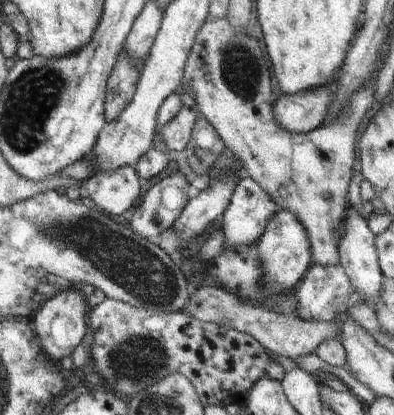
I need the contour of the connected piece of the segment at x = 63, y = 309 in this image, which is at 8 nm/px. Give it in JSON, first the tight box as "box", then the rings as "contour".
{"box":[34,289,88,362],"contour":[[[73,289],[48,298],[44,305],[38,307],[38,312],[34,313],[34,333],[41,351],[48,359],[61,362],[64,357],[66,360],[67,356],[74,353],[87,332],[88,309],[83,295]]]}

